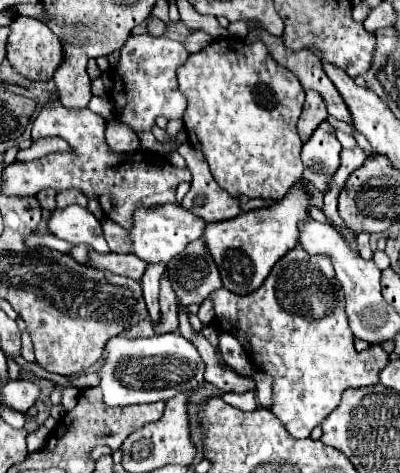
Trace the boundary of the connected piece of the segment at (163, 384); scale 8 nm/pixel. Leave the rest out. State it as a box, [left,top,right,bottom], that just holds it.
[99,332,205,406]

